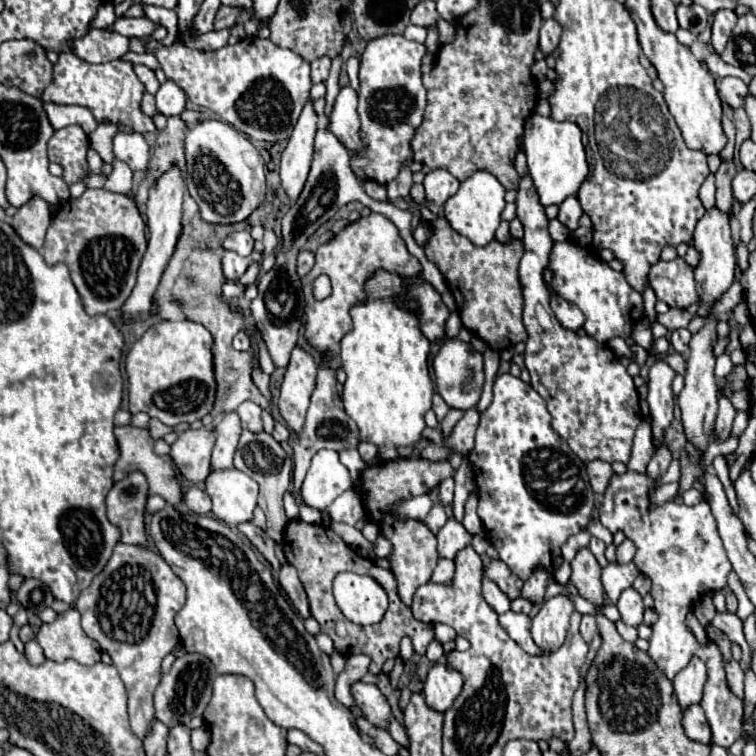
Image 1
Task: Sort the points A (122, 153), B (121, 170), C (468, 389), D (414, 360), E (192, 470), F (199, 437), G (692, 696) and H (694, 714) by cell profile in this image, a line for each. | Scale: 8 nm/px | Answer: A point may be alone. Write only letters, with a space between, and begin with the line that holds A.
A
B
C
D
E F
G
H

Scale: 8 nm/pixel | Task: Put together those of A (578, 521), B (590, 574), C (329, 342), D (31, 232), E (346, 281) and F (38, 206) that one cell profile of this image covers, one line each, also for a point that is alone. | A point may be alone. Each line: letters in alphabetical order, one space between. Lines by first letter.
A
B
C E
D F

